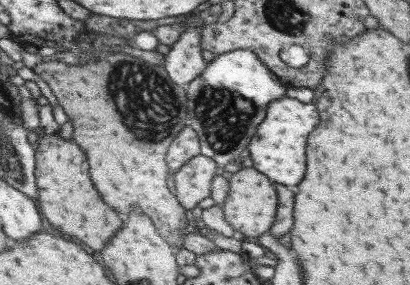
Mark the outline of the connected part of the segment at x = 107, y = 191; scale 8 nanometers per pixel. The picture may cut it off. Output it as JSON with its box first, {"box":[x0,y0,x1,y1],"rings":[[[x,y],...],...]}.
{"box":[34,52,195,252],"rings":[[[123,52],[108,55],[110,57],[105,56],[103,60],[97,59],[86,64],[69,64],[56,58],[48,58],[38,63],[34,67],[34,72],[52,89],[59,105],[72,123],[74,129],[72,137],[90,155],[90,171],[94,175],[94,185],[98,187],[98,191],[102,191],[106,203],[118,207],[122,215],[128,213],[134,206],[140,206],[153,220],[162,237],[170,243],[170,247],[177,252],[180,248],[186,247],[184,235],[195,225],[190,218],[189,210],[180,203],[177,194],[170,191],[168,185],[170,166],[166,161],[166,153],[172,141],[191,121],[186,87],[178,85],[162,64],[150,64],[144,59]]]}

